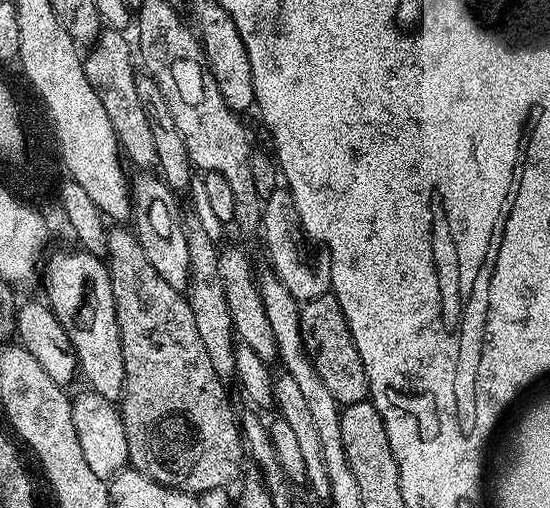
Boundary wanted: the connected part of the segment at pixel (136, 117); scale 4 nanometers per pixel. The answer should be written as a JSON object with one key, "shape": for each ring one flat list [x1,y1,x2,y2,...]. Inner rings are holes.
{"shape":[[111,29,101,30,100,36,83,56,86,81,94,85,98,97,102,97,102,105,106,108,106,117,110,117,110,125,114,125,116,139,120,143,121,152,129,164,134,163,138,169,152,169,157,166,157,146,154,145,153,132,146,119,142,101,138,99,135,89,137,69,132,68,134,51,128,48,129,36,123,31]]}

